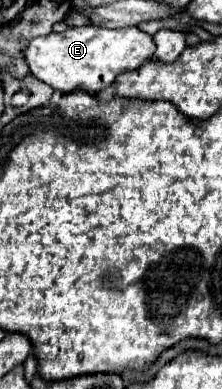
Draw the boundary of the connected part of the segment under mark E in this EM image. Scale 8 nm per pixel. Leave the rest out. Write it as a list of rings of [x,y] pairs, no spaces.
[[[86,24],[80,28],[68,28],[62,34],[52,32],[48,36],[38,36],[28,44],[24,54],[30,72],[54,90],[70,92],[80,88],[94,94],[108,88],[122,70],[134,70],[146,62],[146,58],[152,58],[154,36],[142,32],[138,26],[112,30],[106,26]]]

